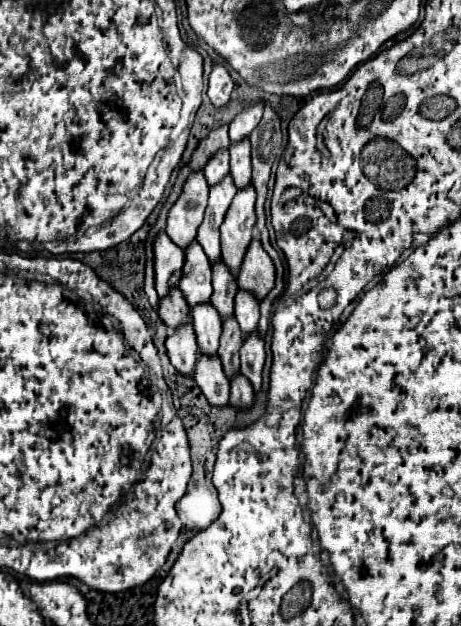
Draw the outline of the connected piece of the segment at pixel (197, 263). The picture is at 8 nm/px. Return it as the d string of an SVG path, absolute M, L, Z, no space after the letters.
M193 242L185 250L185 266L183 266L183 278L179 282L179 290L183 292L183 298L191 308L201 302L209 302L211 298L213 292L211 266L199 242Z

